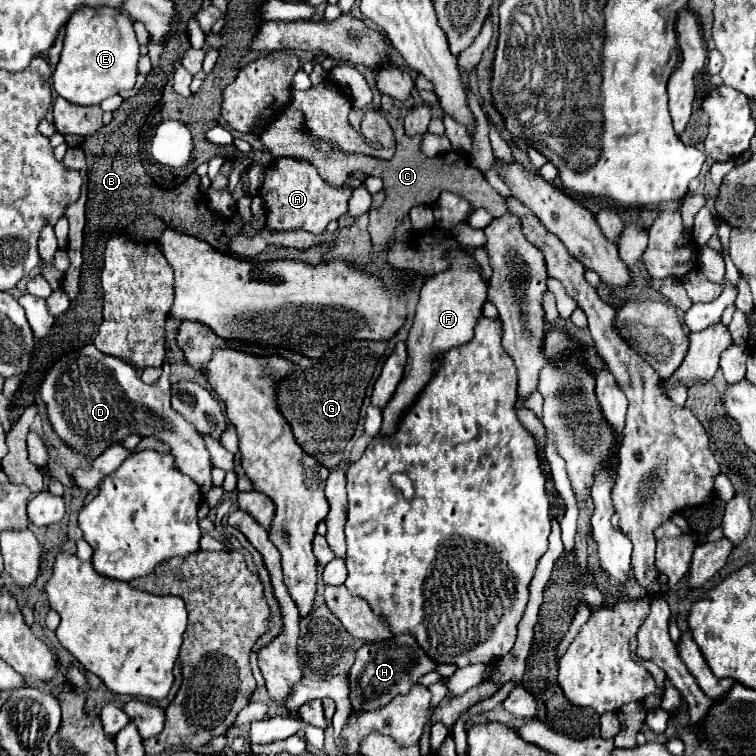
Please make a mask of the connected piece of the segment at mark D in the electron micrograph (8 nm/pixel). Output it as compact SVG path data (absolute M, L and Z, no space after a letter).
M85 344L77 350L71 350L67 354L63 354L43 376L41 384L39 384L39 396L45 402L47 408L47 418L55 430L55 434L59 436L59 440L69 446L73 452L83 454L89 462L93 458L97 458L101 452L105 452L105 448L113 446L115 442L121 442L127 436L133 434L141 434L141 436L153 436L165 444L171 446L171 452L175 456L175 464L177 468L181 468L181 472L185 472L187 476L191 476L203 490L203 494L211 488L211 458L209 452L201 440L201 436L197 434L197 430L171 408L171 396L169 396L169 360L165 360L163 364L163 374L159 376L159 380L155 384L143 384L141 378L137 376L135 368L115 356L107 356L103 352L99 352L93 344Z

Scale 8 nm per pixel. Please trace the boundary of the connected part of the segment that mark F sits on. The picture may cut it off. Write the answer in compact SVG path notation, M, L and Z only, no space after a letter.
M453 252L453 256L449 256L449 268L445 272L425 278L419 292L413 328L407 338L409 366L405 366L405 376L397 386L391 402L383 408L383 426L379 434L389 436L393 432L393 428L397 426L397 418L413 404L415 396L429 382L433 374L431 360L435 358L435 354L461 346L473 338L473 328L487 300L487 286L489 284L481 276L481 268L477 268L477 264L473 264L473 260L465 256L465 252Z

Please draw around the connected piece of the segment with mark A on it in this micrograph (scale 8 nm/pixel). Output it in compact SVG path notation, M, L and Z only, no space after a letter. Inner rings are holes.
M281 158L273 162L273 166L265 172L265 182L259 190L267 206L269 228L273 230L299 228L311 234L321 234L331 220L339 220L347 212L347 200L351 196L351 188L333 188L325 184L311 164L299 162L293 158ZM275 164L277 164L277 170L273 170Z

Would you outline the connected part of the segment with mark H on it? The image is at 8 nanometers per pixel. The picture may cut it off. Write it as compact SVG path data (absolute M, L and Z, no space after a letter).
M409 634L393 636L381 644L363 644L357 650L353 668L349 670L353 710L375 710L389 704L395 696L407 694L411 686L431 670L437 670L437 662L429 660L417 640L413 640L413 636Z

